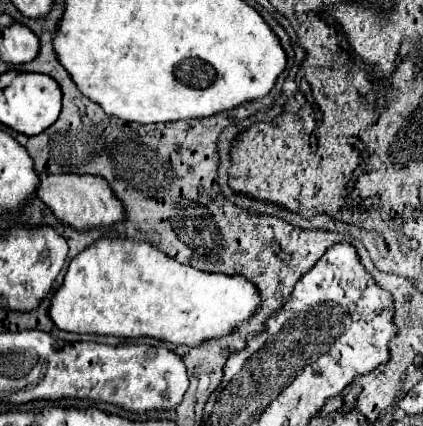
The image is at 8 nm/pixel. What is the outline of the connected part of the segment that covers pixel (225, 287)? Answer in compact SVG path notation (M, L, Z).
M100 239L86 247L76 259L72 259L62 287L54 293L50 305L50 319L64 331L114 335L114 337L152 337L158 341L196 347L204 341L224 339L238 333L238 327L246 323L262 307L260 289L244 275L220 275L182 265L172 257L160 253L154 245L132 239Z

